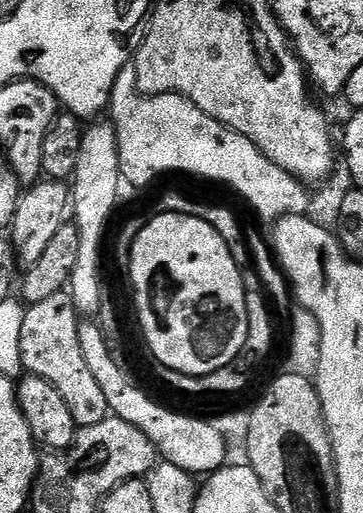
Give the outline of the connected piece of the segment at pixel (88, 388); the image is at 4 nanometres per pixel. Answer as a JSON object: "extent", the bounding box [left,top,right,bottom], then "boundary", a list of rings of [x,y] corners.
{"extent":[21,292,110,426],"boundary":[[[68,292],[56,293],[51,295],[51,299],[43,299],[43,303],[26,308],[21,364],[26,374],[47,379],[47,383],[51,383],[51,387],[63,395],[63,403],[67,403],[78,426],[103,423],[103,419],[110,416],[103,390],[87,368],[83,351],[79,351],[79,314]]]}

